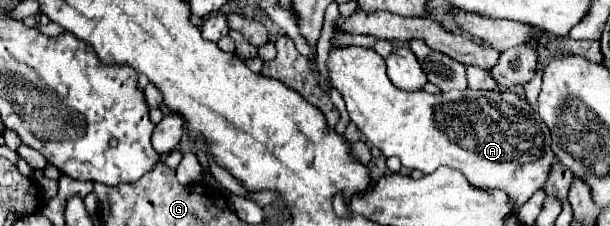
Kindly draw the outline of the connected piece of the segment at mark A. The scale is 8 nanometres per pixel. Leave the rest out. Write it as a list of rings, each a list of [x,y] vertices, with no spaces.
[[[363,46],[331,48],[327,58],[327,74],[331,86],[341,94],[351,122],[363,132],[363,136],[373,146],[377,146],[383,152],[385,158],[397,156],[405,168],[421,170],[423,174],[431,174],[439,166],[455,168],[463,172],[465,178],[477,188],[505,190],[517,208],[523,206],[539,188],[545,186],[551,162],[555,160],[555,154],[551,150],[551,134],[549,128],[539,118],[539,114],[519,94],[509,90],[477,92],[469,88],[463,92],[451,90],[439,94],[407,92],[407,90],[421,90],[427,78],[415,54],[411,54],[411,50],[405,46],[395,46],[385,60],[375,50]]]

